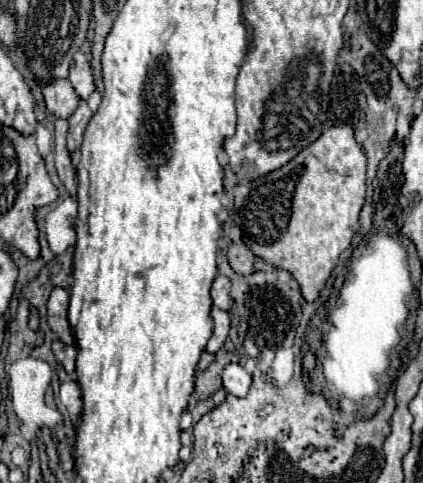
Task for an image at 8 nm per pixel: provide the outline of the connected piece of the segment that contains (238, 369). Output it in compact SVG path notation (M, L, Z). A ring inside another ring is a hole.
M239 364L225 366L225 370L223 370L223 388L229 394L233 394L237 398L243 398L243 396L247 396L249 386L251 386L251 374L247 374L243 366L239 366Z

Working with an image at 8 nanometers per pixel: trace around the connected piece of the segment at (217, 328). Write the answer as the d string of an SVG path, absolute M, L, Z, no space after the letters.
M213 306L211 308L211 320L213 320L213 334L211 334L205 350L215 354L223 346L223 342L225 342L225 338L229 334L229 314Z

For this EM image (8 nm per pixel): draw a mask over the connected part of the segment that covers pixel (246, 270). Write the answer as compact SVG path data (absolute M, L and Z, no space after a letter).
M233 242L227 250L227 258L229 258L229 264L231 268L241 274L241 276L247 276L253 272L253 262L255 262L255 256L251 256L251 250L241 242Z

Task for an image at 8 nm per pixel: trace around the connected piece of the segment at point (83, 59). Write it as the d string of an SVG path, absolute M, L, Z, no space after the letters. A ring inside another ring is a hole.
M77 52L75 54L75 60L71 64L71 72L69 72L69 82L73 84L75 92L87 100L91 96L91 92L95 90L95 84L93 84L93 74L91 74L91 66L89 66L89 60L83 52Z

